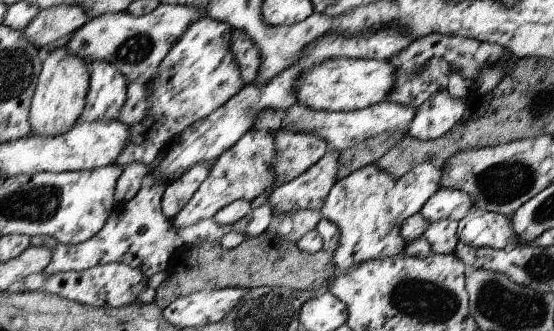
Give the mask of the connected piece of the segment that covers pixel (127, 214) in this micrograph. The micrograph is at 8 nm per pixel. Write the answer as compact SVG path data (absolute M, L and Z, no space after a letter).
M147 174L142 187L125 205L109 215L103 228L89 240L76 245L59 244L52 252L51 262L42 270L47 277L67 271L84 271L91 267L103 266L109 263L127 263L133 268L143 269L147 276L159 271L167 271L168 263L181 247L197 245L201 241L219 241L229 232L241 232L246 238L258 237L269 230L273 217L272 206L262 204L259 208L249 211L241 220L232 225L216 226L211 223L175 229L172 220L165 218L162 211L162 196L171 182L160 181Z

